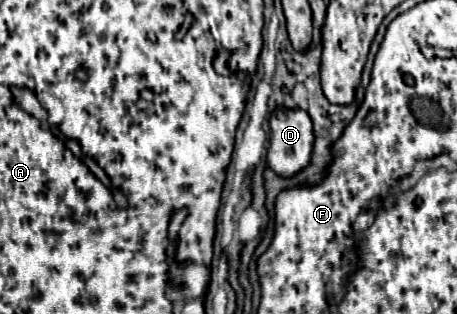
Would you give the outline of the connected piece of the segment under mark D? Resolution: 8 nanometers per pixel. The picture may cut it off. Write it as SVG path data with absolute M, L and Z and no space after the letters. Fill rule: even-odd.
M278 107L270 115L270 147L268 147L266 161L268 161L268 167L274 173L278 173L282 177L292 177L294 173L298 173L300 169L304 169L310 163L312 143L314 143L312 121L310 121L310 117L308 117L306 111Z

